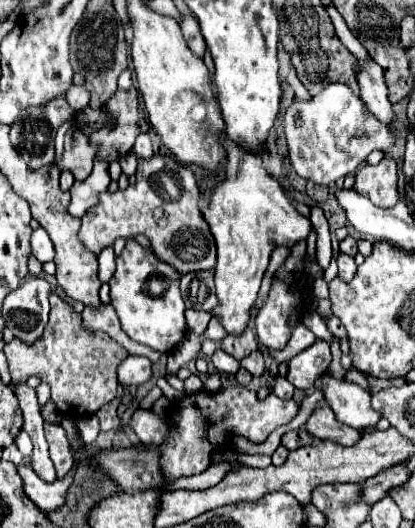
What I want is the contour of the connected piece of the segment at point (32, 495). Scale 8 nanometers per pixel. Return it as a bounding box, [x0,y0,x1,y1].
[17,463,71,511]

